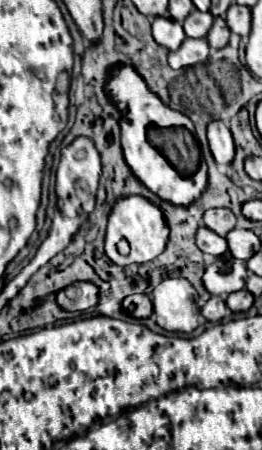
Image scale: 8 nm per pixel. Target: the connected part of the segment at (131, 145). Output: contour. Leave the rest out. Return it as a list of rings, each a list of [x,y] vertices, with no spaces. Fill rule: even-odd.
[[[118,66],[112,70],[110,80],[106,82],[106,94],[112,96],[112,100],[116,104],[120,104],[122,108],[122,120],[120,120],[120,128],[122,128],[122,150],[124,150],[124,158],[130,166],[130,170],[134,172],[134,176],[156,196],[160,196],[162,200],[174,204],[174,206],[186,206],[186,204],[194,204],[194,200],[198,200],[198,196],[202,196],[202,192],[206,190],[208,184],[208,174],[206,174],[206,164],[202,162],[202,166],[198,168],[198,172],[192,178],[182,178],[170,164],[168,160],[150,146],[148,142],[148,130],[150,128],[170,128],[170,126],[182,126],[186,130],[194,130],[194,124],[190,122],[190,118],[186,118],[184,114],[168,108],[162,104],[162,100],[152,94],[146,86],[146,82],[140,78],[140,74],[132,68],[132,66]]]

